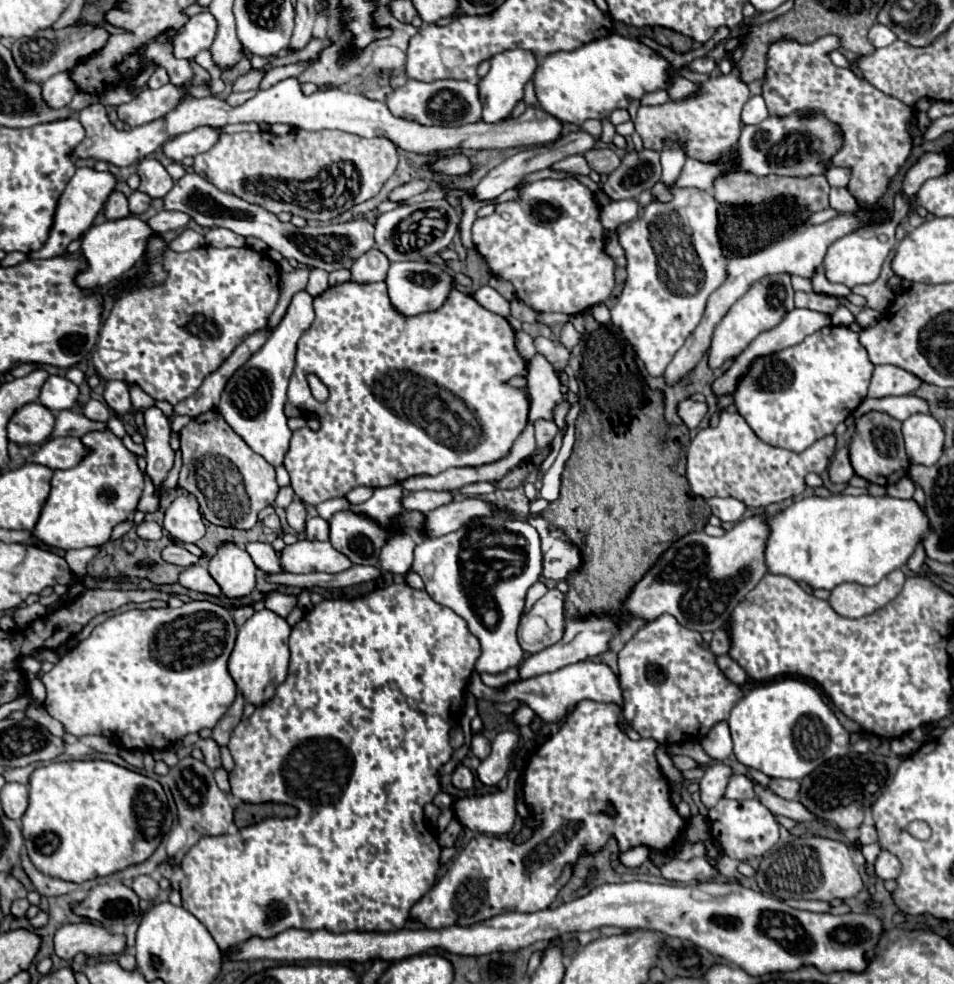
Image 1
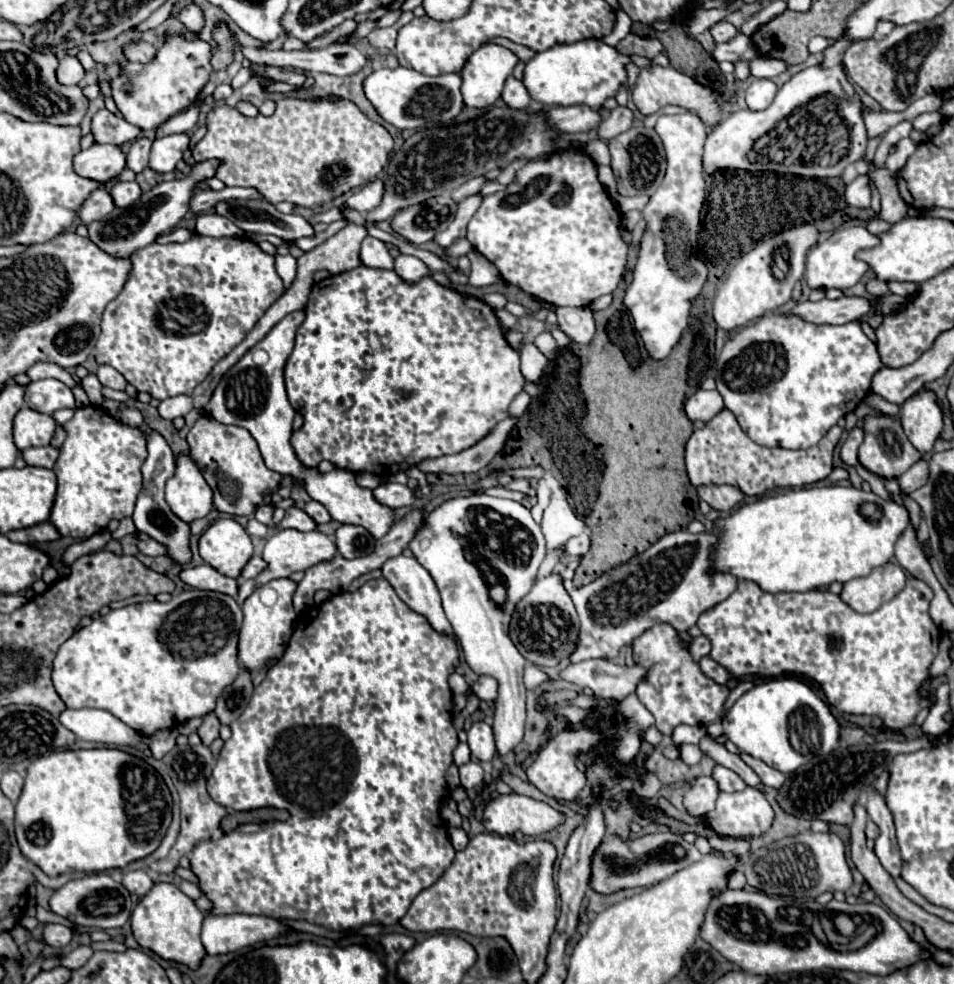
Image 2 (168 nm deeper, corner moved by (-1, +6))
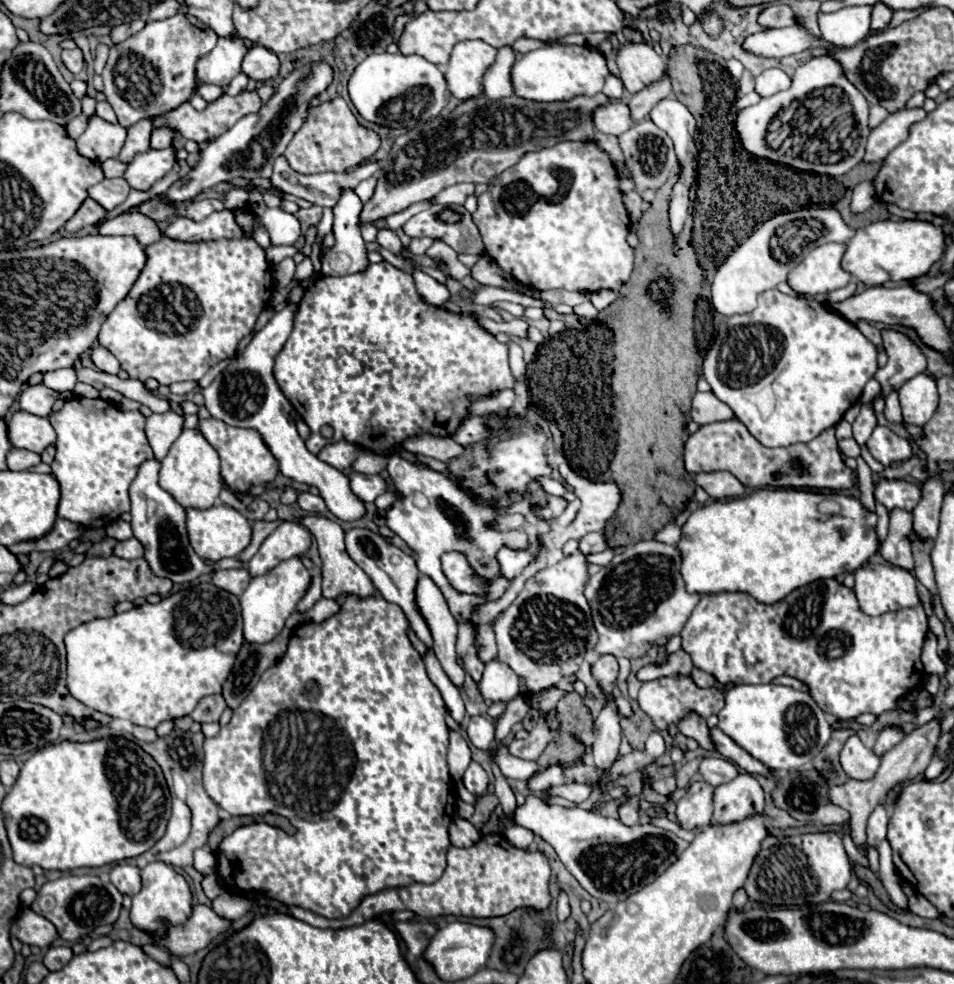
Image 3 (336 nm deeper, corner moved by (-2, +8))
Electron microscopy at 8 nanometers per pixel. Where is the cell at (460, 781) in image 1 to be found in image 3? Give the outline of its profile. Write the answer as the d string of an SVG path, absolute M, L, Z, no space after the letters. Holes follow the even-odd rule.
M472 761L472 763L468 765L468 769L466 769L462 781L464 781L466 789L468 789L472 795L476 795L476 797L482 797L482 795L486 793L486 787L488 787L488 775L486 775L486 771L482 769L480 763Z

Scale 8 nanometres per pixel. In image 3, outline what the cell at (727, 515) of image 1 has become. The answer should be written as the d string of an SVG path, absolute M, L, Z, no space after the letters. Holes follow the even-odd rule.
M726 471L700 473L696 475L696 483L712 499L732 499L732 497L742 497L746 493L744 485L732 473L726 473Z

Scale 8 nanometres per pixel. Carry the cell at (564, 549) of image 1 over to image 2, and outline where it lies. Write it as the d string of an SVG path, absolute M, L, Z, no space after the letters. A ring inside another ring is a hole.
M581 533L579 537L569 539L569 541L563 545L563 549L565 549L565 555L585 555L585 553L589 551L589 545L591 545L589 535L587 535L587 533Z

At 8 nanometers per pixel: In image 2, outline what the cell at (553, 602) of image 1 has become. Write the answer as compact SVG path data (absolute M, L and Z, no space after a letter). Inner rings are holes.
M551 573L533 583L531 591L517 603L513 611L511 633L515 635L515 647L525 661L537 667L557 667L575 653L575 643L579 643L579 617L569 593L563 587L561 575Z

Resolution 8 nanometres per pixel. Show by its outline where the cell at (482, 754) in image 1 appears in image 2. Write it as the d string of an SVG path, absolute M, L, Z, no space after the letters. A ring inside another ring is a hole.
M485 721L473 723L471 729L467 731L467 745L473 757L477 757L479 761L491 761L493 755L497 753L491 725L487 725Z

